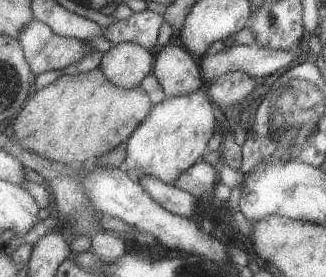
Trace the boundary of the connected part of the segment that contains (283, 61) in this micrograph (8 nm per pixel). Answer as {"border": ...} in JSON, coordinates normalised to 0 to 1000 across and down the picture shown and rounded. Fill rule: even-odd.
{"border":[[[718,155],[653,199],[607,209],[626,278],[644,296],[672,271],[742,256],[770,278],[819,278],[880,242],[893,220],[923,199],[917,159],[887,184],[840,181],[788,162],[755,166]]]}

